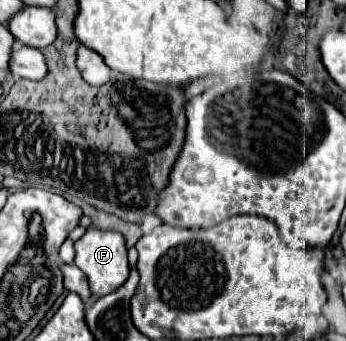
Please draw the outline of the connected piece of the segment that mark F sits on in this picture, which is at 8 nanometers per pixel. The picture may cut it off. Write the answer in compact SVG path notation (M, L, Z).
M88 228L86 234L74 242L74 250L76 250L76 266L86 274L88 284L90 284L90 292L92 292L92 302L116 292L126 280L128 280L128 252L126 252L126 244L124 244L124 236L118 232L110 232L110 230L98 230L98 228Z

